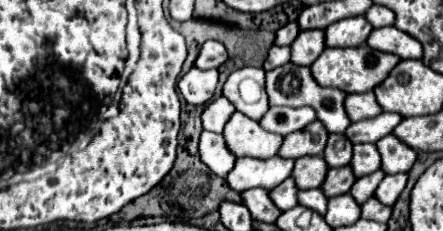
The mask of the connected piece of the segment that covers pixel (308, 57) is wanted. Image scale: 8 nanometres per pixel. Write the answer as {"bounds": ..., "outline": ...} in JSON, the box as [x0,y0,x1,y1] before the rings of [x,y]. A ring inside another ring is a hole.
{"bounds":[292,32,326,66],"outline":[[[300,32],[298,38],[294,40],[292,48],[292,62],[310,66],[326,48],[326,34],[324,32]]]}

